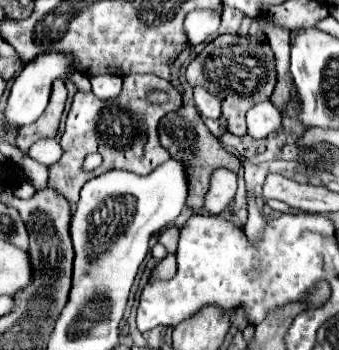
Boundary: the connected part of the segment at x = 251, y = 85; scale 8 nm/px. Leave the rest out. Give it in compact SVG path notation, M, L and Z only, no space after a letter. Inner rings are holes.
M221 34L221 38L209 42L195 56L195 60L187 66L185 78L193 88L201 86L207 92L217 94L223 106L223 116L229 120L229 132L235 136L243 136L247 110L259 102L269 100L273 94L273 88L277 84L275 56L267 42L259 40L257 36Z

